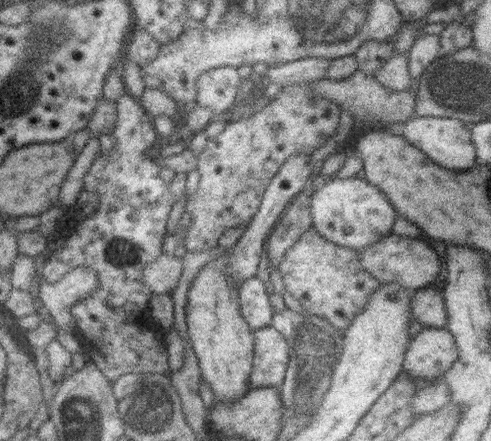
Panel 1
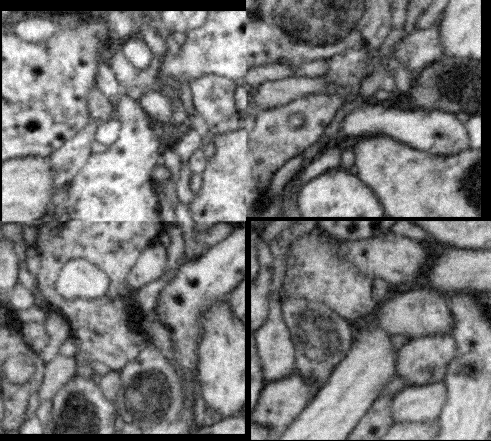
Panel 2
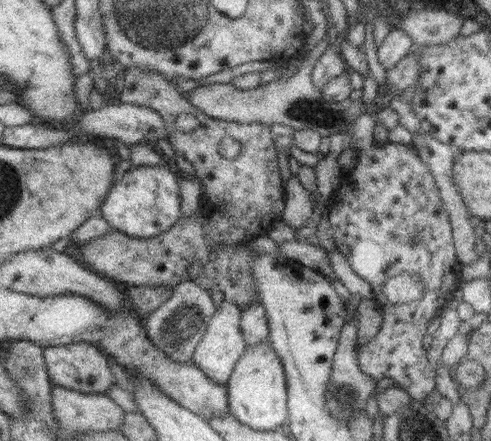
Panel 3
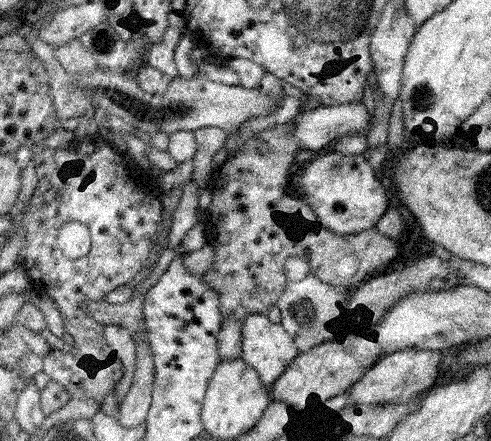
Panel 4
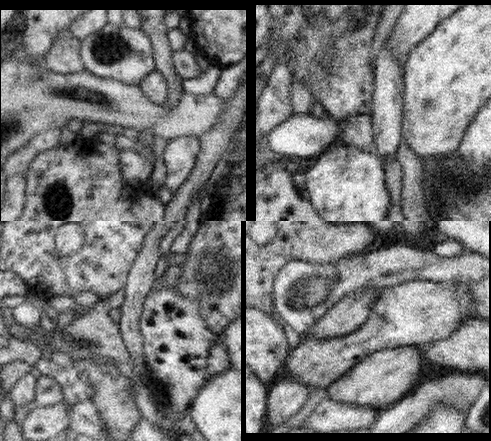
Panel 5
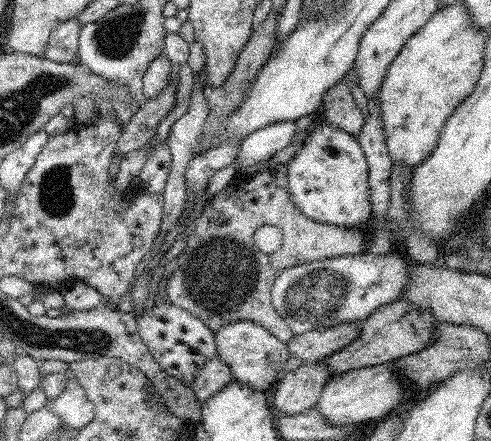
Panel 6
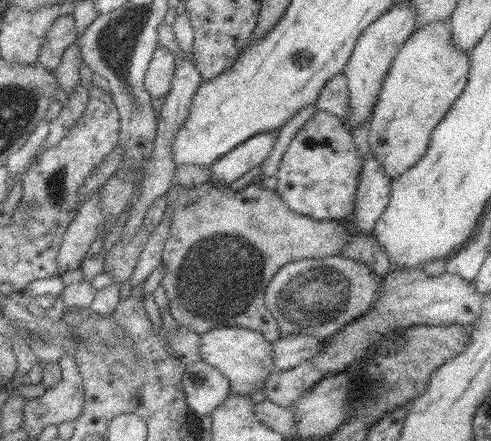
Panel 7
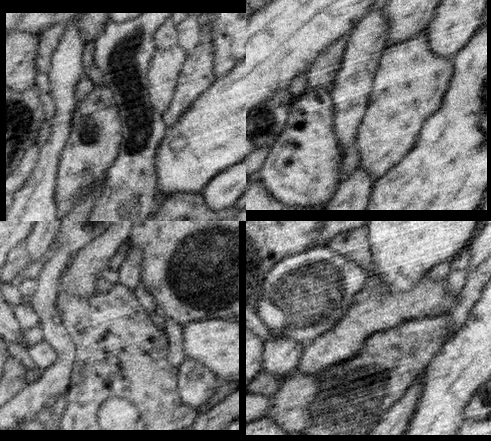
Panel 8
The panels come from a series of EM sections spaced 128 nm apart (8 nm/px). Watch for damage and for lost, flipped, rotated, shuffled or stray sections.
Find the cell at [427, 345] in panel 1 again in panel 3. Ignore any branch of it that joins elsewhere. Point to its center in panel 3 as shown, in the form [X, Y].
[80, 366]

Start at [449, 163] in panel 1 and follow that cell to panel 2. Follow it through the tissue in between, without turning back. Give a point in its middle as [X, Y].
[434, 131]

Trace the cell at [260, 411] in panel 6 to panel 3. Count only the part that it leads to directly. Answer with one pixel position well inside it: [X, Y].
[257, 394]

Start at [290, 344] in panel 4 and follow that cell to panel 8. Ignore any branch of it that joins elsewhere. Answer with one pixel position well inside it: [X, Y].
[226, 347]

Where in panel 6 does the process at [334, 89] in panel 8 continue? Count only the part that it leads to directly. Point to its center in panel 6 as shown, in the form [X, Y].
[408, 12]

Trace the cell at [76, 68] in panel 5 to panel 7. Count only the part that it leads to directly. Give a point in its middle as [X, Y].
[62, 34]

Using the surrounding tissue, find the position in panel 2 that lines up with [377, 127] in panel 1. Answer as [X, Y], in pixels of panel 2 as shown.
[366, 123]

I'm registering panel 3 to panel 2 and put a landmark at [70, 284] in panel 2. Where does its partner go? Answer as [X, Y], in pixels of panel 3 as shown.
[419, 291]

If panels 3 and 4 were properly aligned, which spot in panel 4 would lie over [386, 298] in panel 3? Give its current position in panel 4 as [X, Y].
[104, 298]

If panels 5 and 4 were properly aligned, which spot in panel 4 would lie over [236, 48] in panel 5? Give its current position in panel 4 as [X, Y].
[236, 38]

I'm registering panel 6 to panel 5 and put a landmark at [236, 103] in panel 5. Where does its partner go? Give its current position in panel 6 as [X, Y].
[236, 93]

